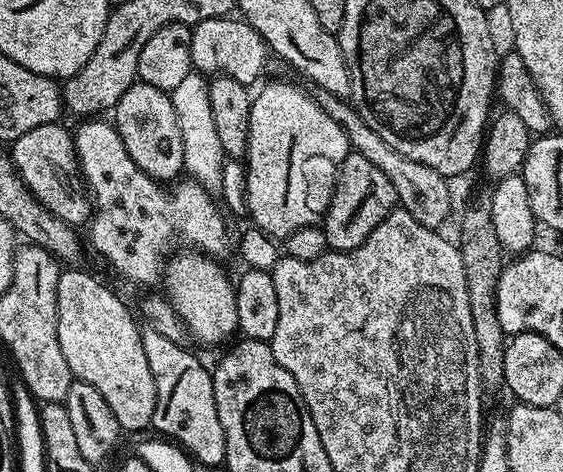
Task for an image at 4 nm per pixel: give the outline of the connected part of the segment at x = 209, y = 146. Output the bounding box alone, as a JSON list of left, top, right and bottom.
[170,71,226,193]

